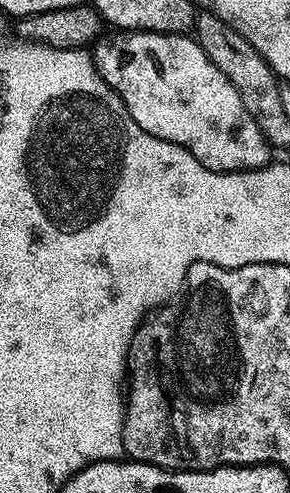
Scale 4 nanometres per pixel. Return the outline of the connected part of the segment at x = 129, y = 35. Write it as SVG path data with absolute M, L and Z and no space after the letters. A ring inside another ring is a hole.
M121 29L110 34L114 35L103 34L93 44L94 67L104 82L121 97L132 121L136 121L144 133L152 133L152 137L160 137L188 149L188 153L192 153L192 157L196 157L196 161L209 171L254 171L271 162L272 148L264 133L260 133L260 125L252 121L232 81L212 65L197 39L186 33L165 35L155 31Z

